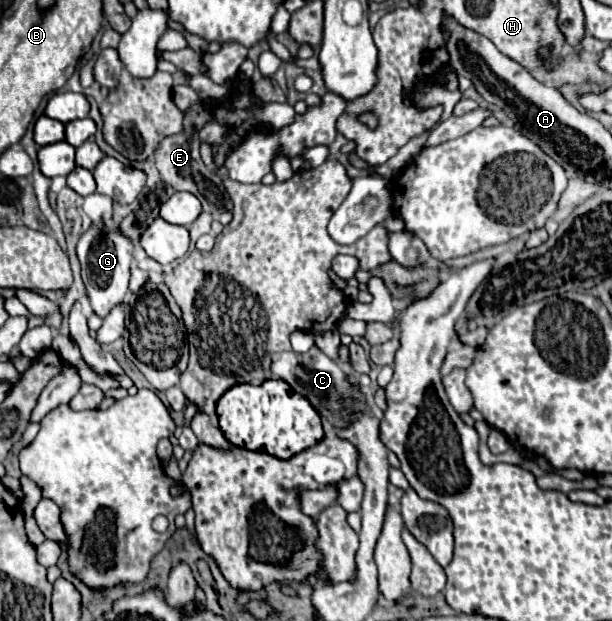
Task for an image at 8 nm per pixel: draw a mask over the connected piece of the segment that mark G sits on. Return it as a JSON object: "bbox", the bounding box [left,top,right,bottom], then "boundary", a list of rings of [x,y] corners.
{"bbox":[78,230,132,318],"boundary":[[[88,230],[82,234],[80,242],[78,242],[78,258],[82,264],[82,280],[88,292],[88,302],[92,306],[92,310],[104,318],[114,306],[120,306],[126,298],[128,292],[128,278],[130,278],[130,250],[132,250],[132,242],[128,238],[124,238],[118,230],[108,232],[102,230],[100,234],[96,230]]]}

